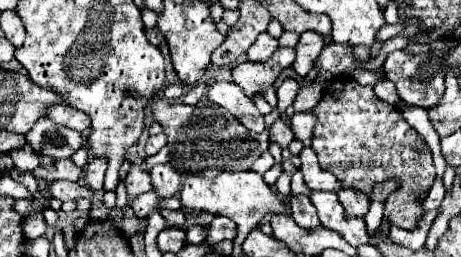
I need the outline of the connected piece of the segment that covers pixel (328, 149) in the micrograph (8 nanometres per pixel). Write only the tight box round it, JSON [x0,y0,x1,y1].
[311,77,435,231]

